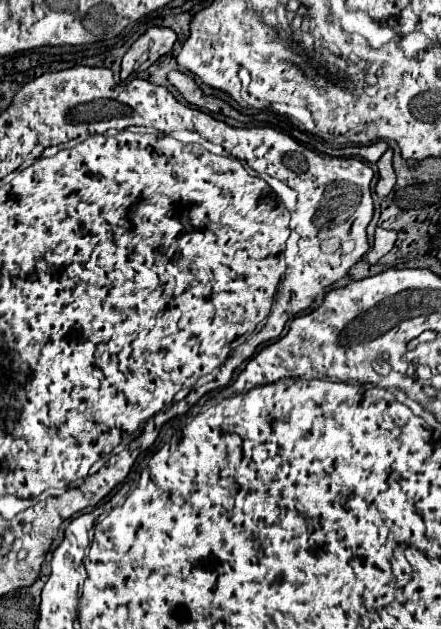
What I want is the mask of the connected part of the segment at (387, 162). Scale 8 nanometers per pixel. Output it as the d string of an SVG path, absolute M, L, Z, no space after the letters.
M388 149L376 165L378 165L380 177L378 177L374 191L376 191L378 197L386 197L394 189L394 183L396 183L396 175L394 175L394 169L392 169L392 149Z

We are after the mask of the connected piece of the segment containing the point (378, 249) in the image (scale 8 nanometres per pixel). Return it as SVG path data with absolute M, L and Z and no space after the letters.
M378 227L374 233L374 243L372 243L370 251L366 253L366 261L370 265L374 265L382 255L386 255L392 249L394 241L396 241L396 231L386 231L386 229Z

